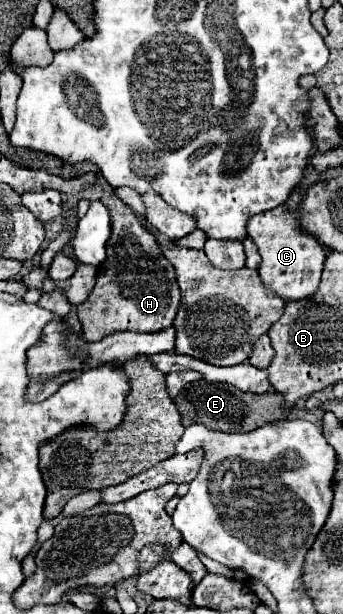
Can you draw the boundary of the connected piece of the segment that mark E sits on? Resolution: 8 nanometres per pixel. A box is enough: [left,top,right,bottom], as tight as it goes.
[174,379,290,433]

